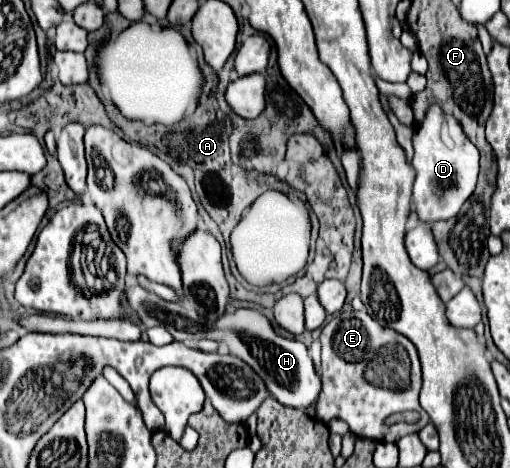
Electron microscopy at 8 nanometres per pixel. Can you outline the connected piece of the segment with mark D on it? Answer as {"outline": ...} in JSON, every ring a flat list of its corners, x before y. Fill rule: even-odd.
{"outline":[[430,105,420,123,412,123,412,145,416,169,416,181,412,189,414,211,420,221,434,223,440,219,452,219,462,209,464,201,474,193,480,173,480,151,460,129,460,121,444,113,438,105]]}

